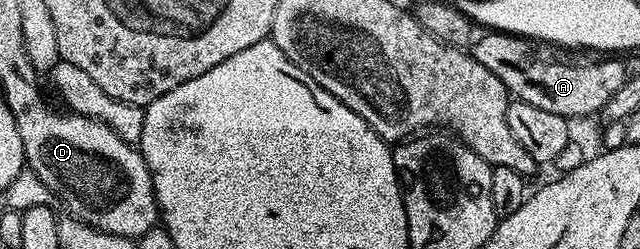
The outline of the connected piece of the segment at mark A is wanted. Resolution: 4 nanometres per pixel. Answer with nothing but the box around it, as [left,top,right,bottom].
[507,36,623,118]

